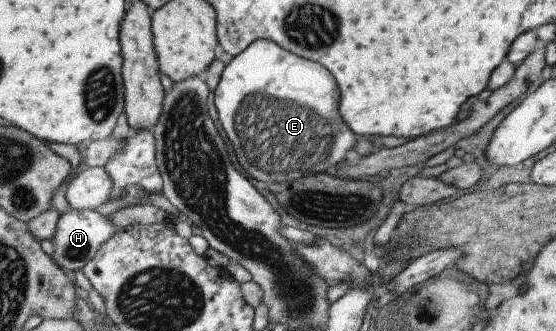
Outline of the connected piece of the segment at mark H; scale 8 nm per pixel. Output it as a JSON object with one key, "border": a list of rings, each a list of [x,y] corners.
{"border":[[[69,208],[57,221],[54,238],[51,240],[54,245],[51,258],[60,269],[82,270],[88,262],[94,259],[99,247],[109,240],[117,229],[107,216],[95,211],[95,209]]]}

